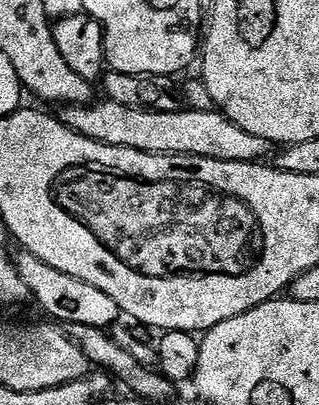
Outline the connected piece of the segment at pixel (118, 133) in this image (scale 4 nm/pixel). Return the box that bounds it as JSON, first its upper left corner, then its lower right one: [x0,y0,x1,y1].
[61,99,273,164]

